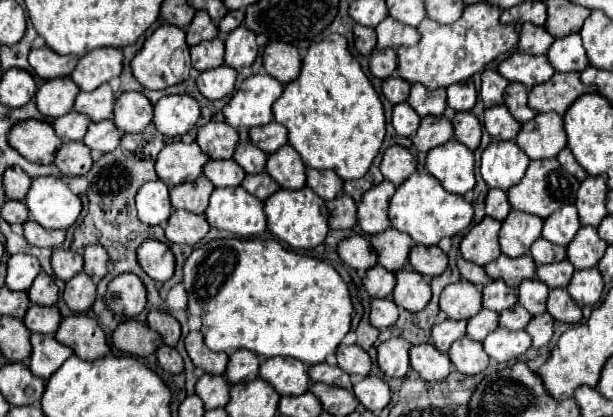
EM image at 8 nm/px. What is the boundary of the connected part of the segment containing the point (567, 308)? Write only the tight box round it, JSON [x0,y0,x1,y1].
[548,289,582,323]

